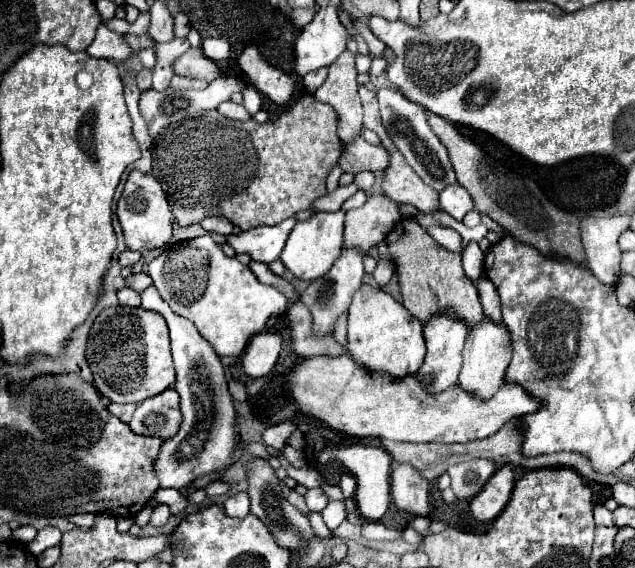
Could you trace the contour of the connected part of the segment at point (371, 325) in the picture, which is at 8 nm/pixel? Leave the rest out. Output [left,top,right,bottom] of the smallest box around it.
[348,285,424,381]

